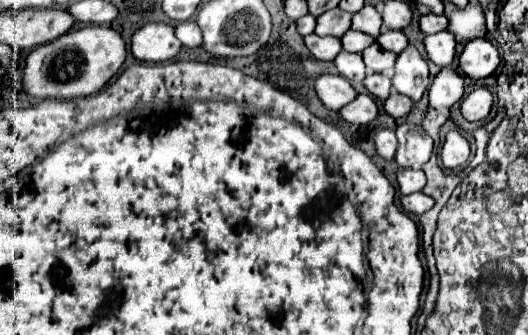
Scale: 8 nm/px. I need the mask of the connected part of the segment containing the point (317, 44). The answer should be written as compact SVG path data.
M312 34L312 36L304 36L304 42L306 42L308 50L314 54L314 58L324 60L324 62L332 62L342 50L340 38L336 38L336 36L322 38L322 36Z

